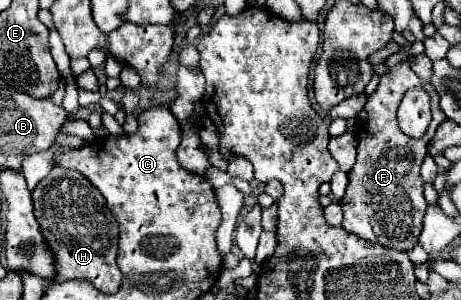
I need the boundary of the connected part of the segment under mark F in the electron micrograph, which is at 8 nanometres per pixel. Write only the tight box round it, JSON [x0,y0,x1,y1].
[341,62,445,252]

